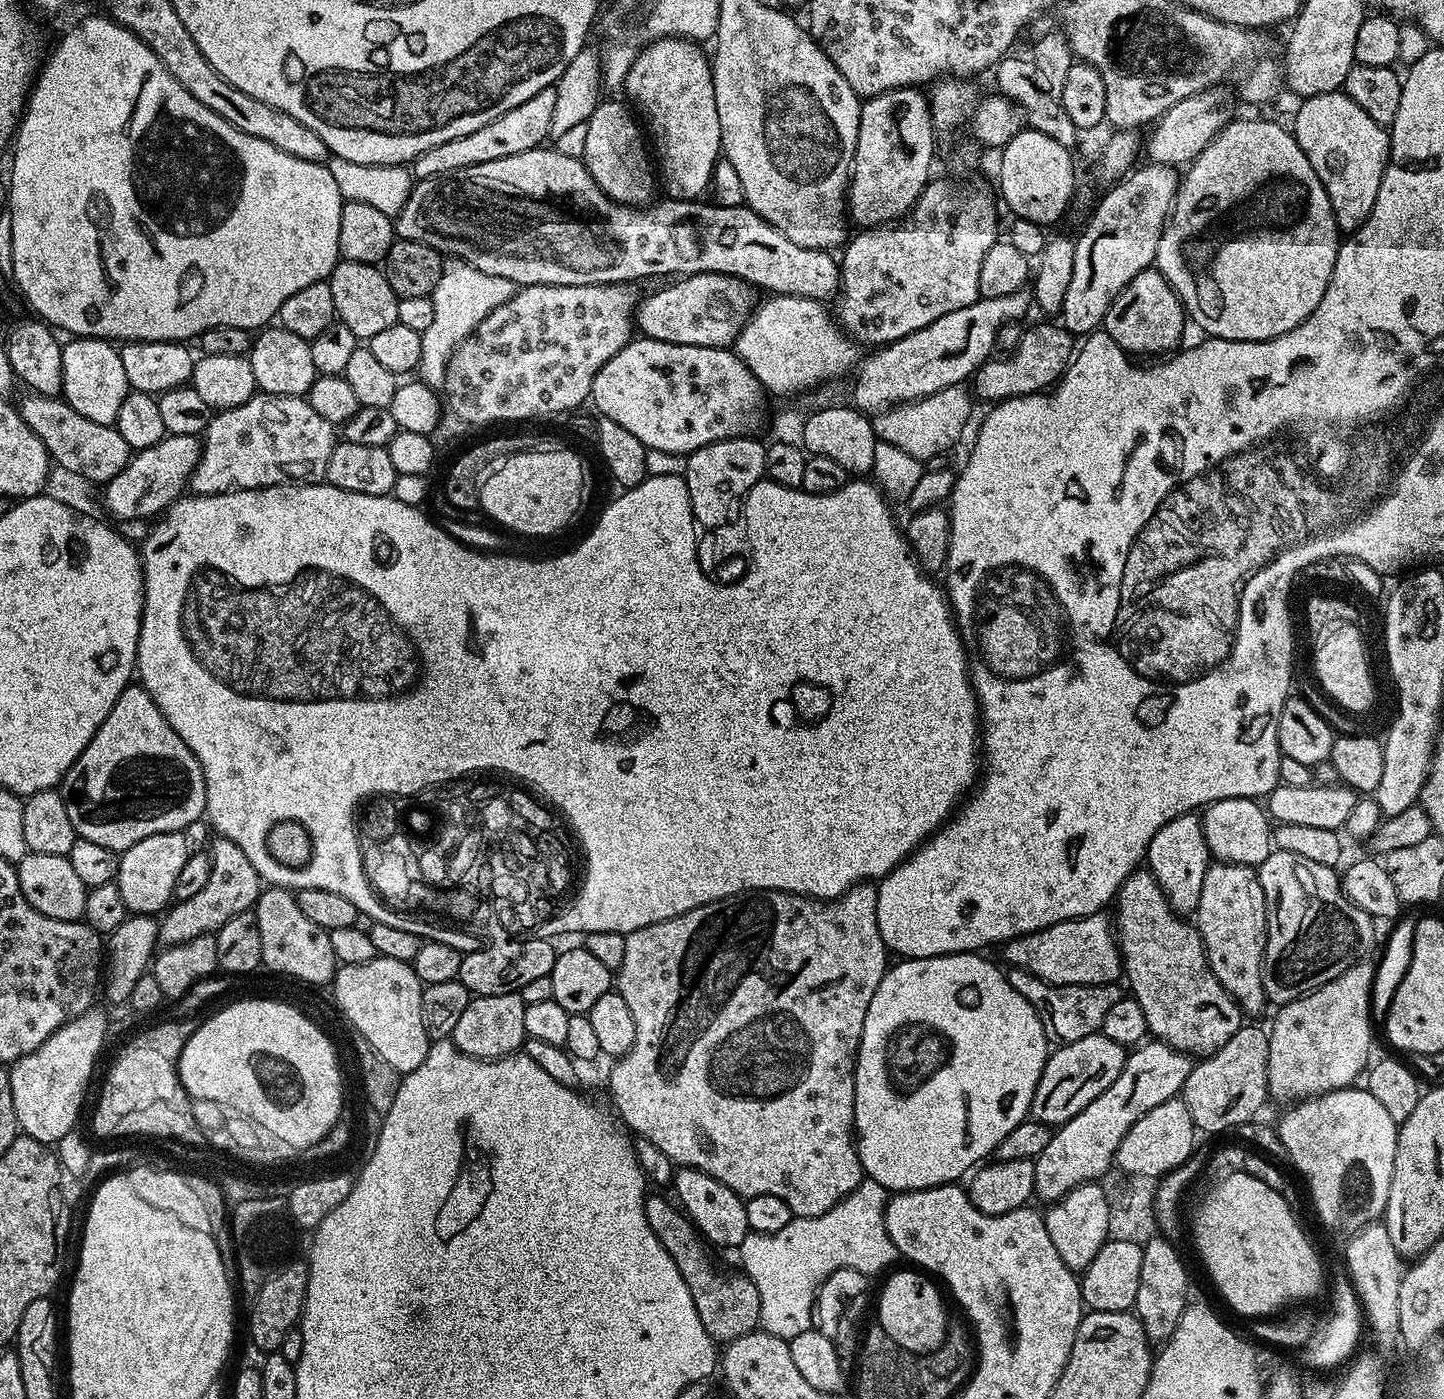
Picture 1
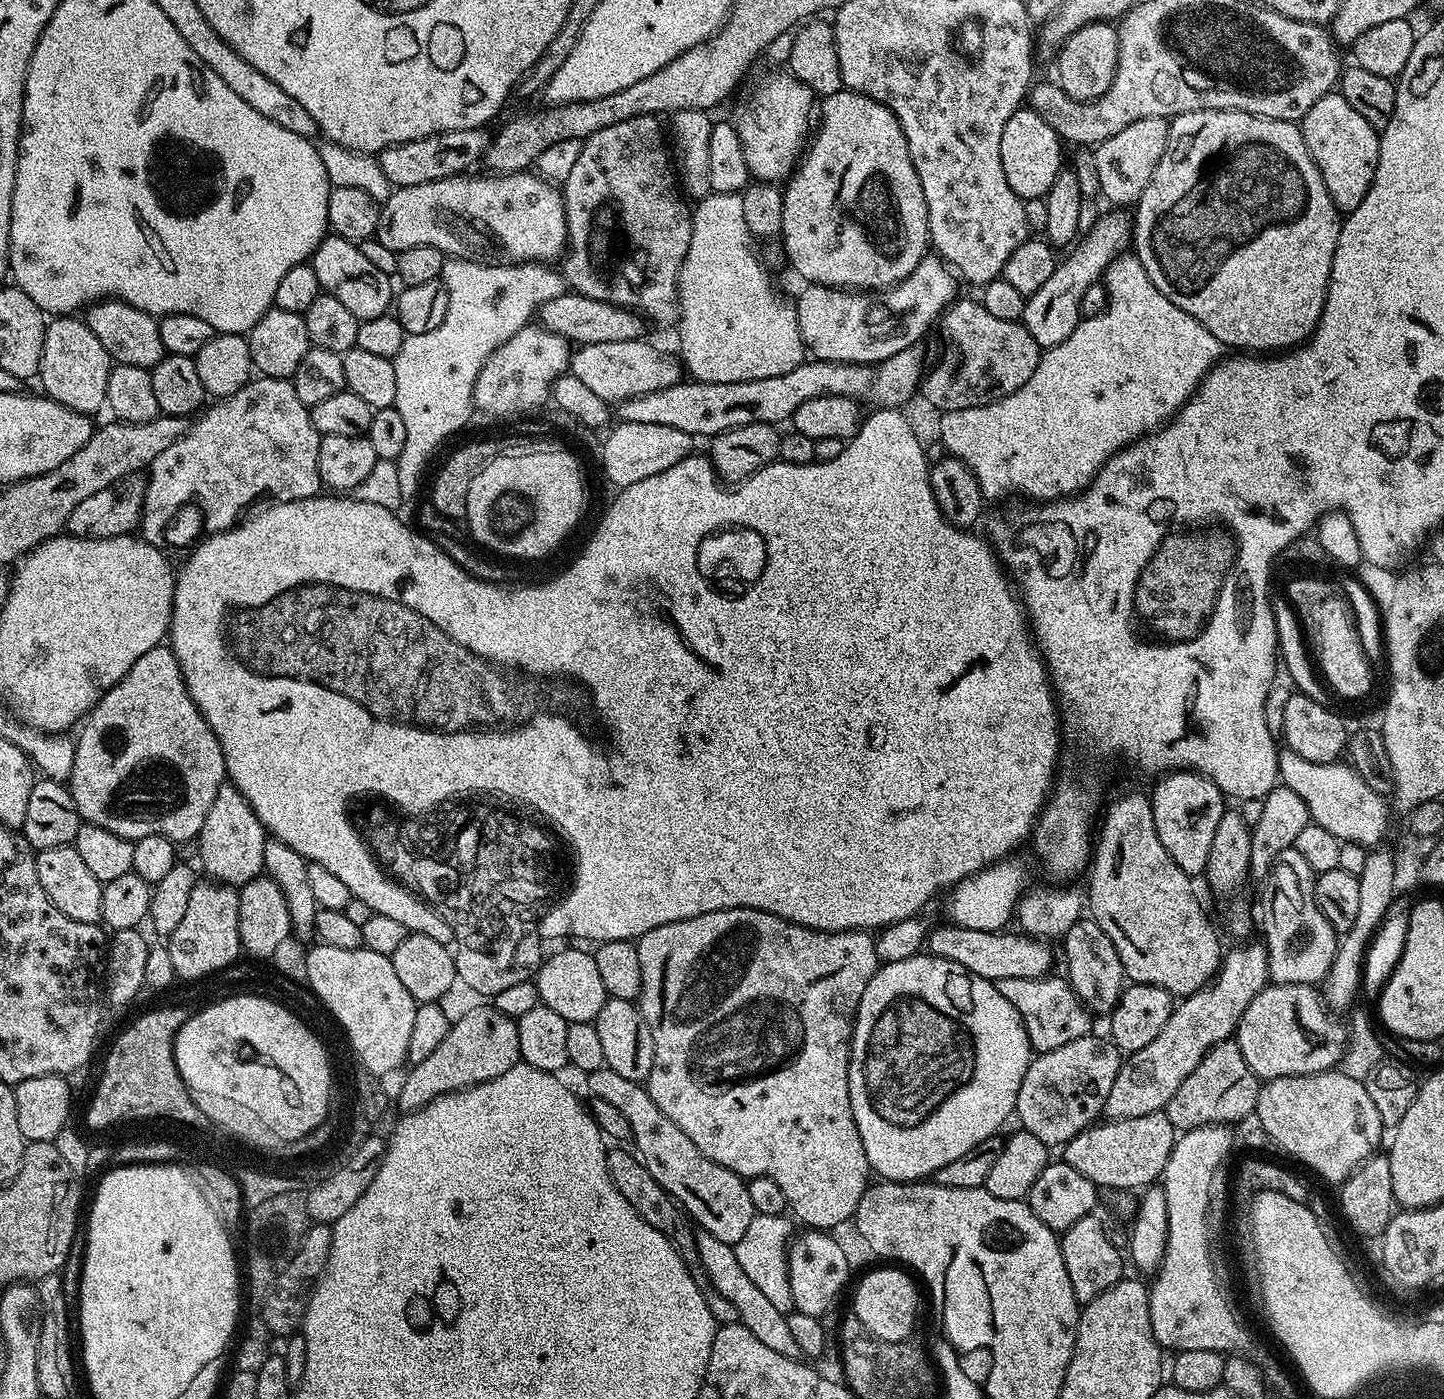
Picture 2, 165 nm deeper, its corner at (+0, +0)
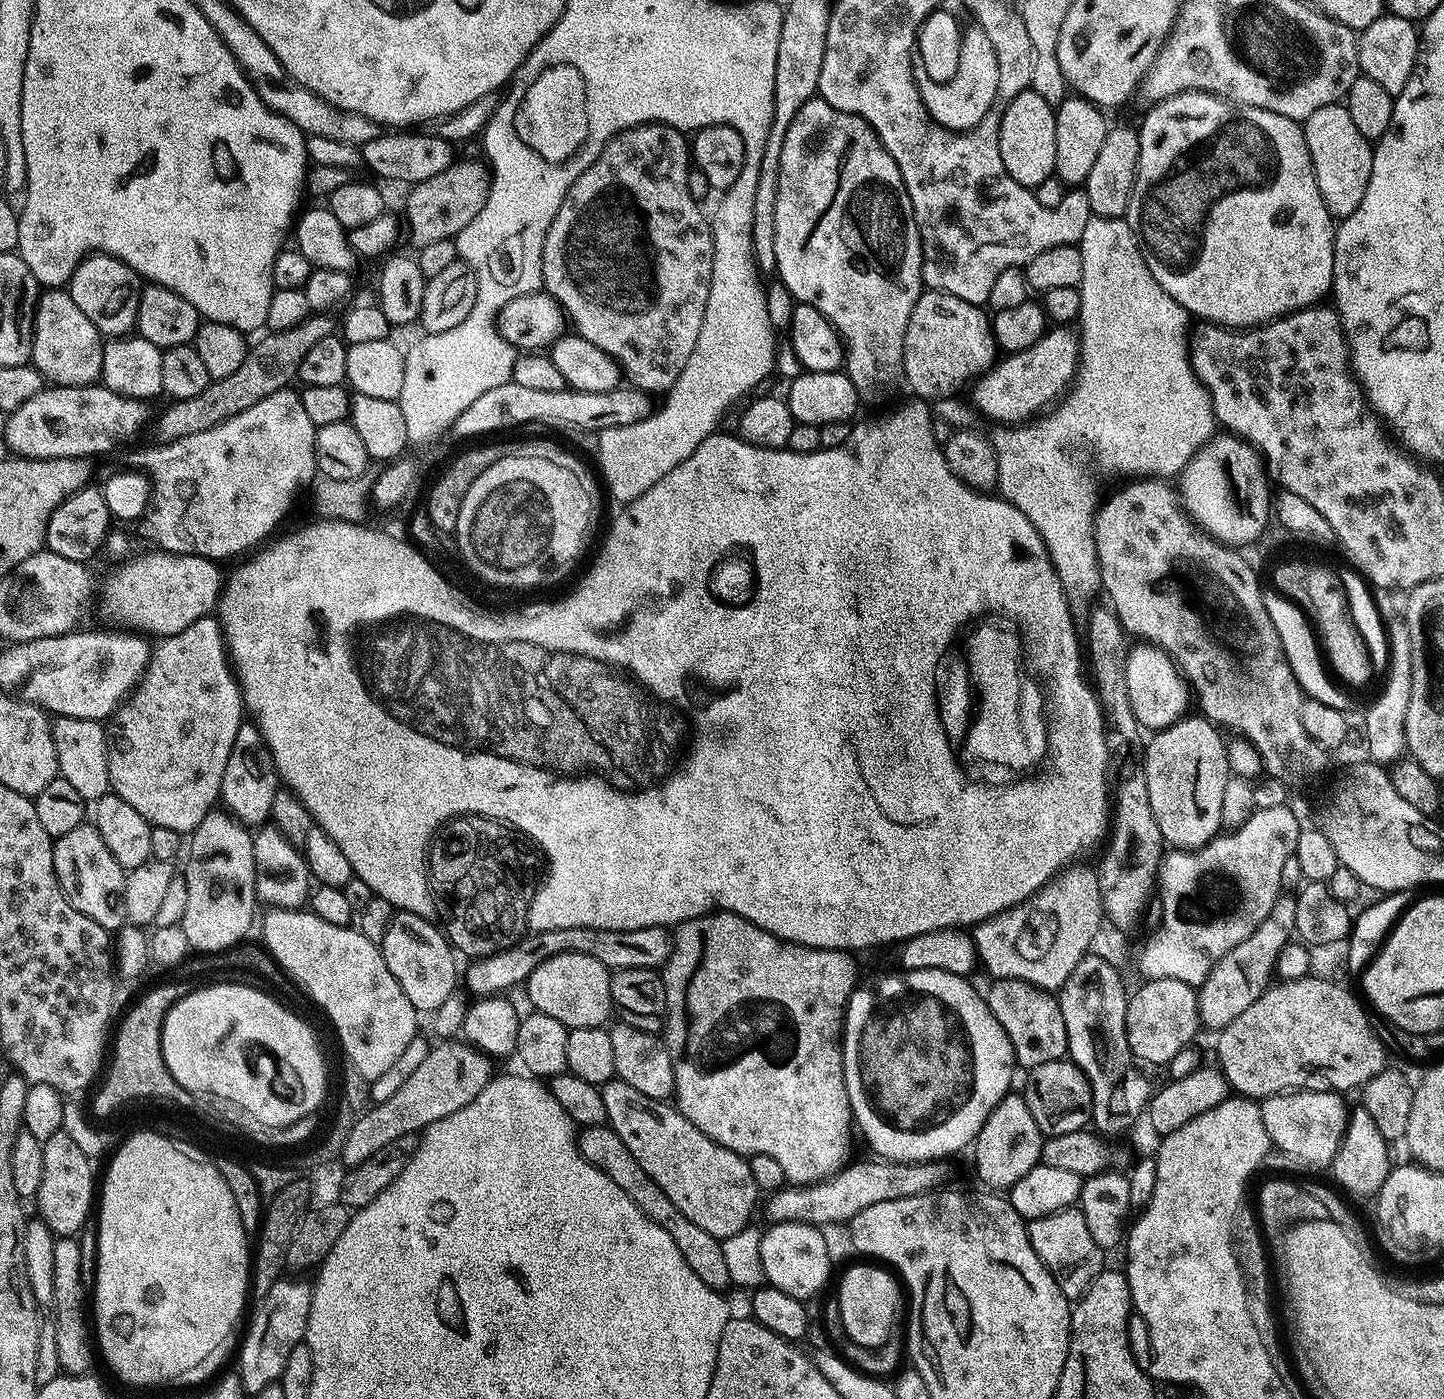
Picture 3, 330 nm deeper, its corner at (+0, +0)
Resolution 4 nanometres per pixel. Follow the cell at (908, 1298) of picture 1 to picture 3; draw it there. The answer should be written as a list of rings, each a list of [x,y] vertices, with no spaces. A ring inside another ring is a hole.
[[[876,1262],[864,1263],[868,1264],[852,1264],[841,1274],[840,1289],[834,1293],[834,1299],[840,1308],[840,1321],[845,1337],[858,1346],[877,1348],[889,1343],[891,1336],[888,1335],[892,1332],[892,1323],[900,1308],[901,1285],[887,1267]]]

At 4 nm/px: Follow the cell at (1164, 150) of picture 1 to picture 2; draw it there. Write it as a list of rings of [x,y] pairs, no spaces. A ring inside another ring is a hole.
[[[1163,116],[1138,118],[1138,122],[1130,122],[1126,130],[1114,134],[1114,138],[1106,138],[1106,142],[1095,145],[1098,181],[1101,187],[1099,195],[1112,203],[1109,205],[1131,205],[1140,199],[1164,153],[1168,141],[1168,125],[1169,121]]]

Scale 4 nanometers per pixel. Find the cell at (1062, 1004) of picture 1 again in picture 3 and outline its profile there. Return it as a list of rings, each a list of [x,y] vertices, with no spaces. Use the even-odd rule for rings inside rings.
[[[993,979],[990,984],[986,991],[988,1005],[1002,1030],[1006,1030],[1006,1038],[1010,1038],[1016,1063],[1021,1069],[1031,1070],[1042,1062],[1062,1060],[1069,1055],[1066,1021],[1059,999],[1051,991],[1014,979]]]

